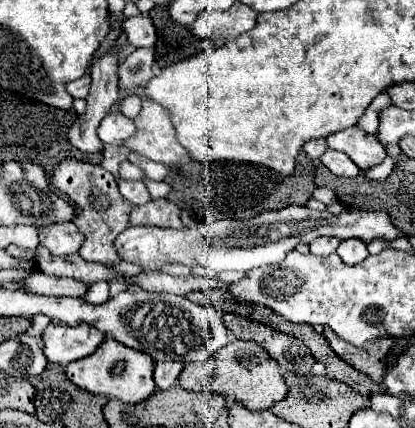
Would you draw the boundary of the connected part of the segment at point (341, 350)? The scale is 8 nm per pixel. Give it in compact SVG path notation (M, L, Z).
M325 327L323 333L331 345L331 349L343 357L343 361L347 361L349 365L353 365L357 371L369 375L373 381L381 383L383 381L383 373L385 373L385 357L387 351L393 343L393 339L385 337L385 339L377 339L377 341L369 341L367 349L365 347L355 347L345 343L343 339L339 339L329 327Z

